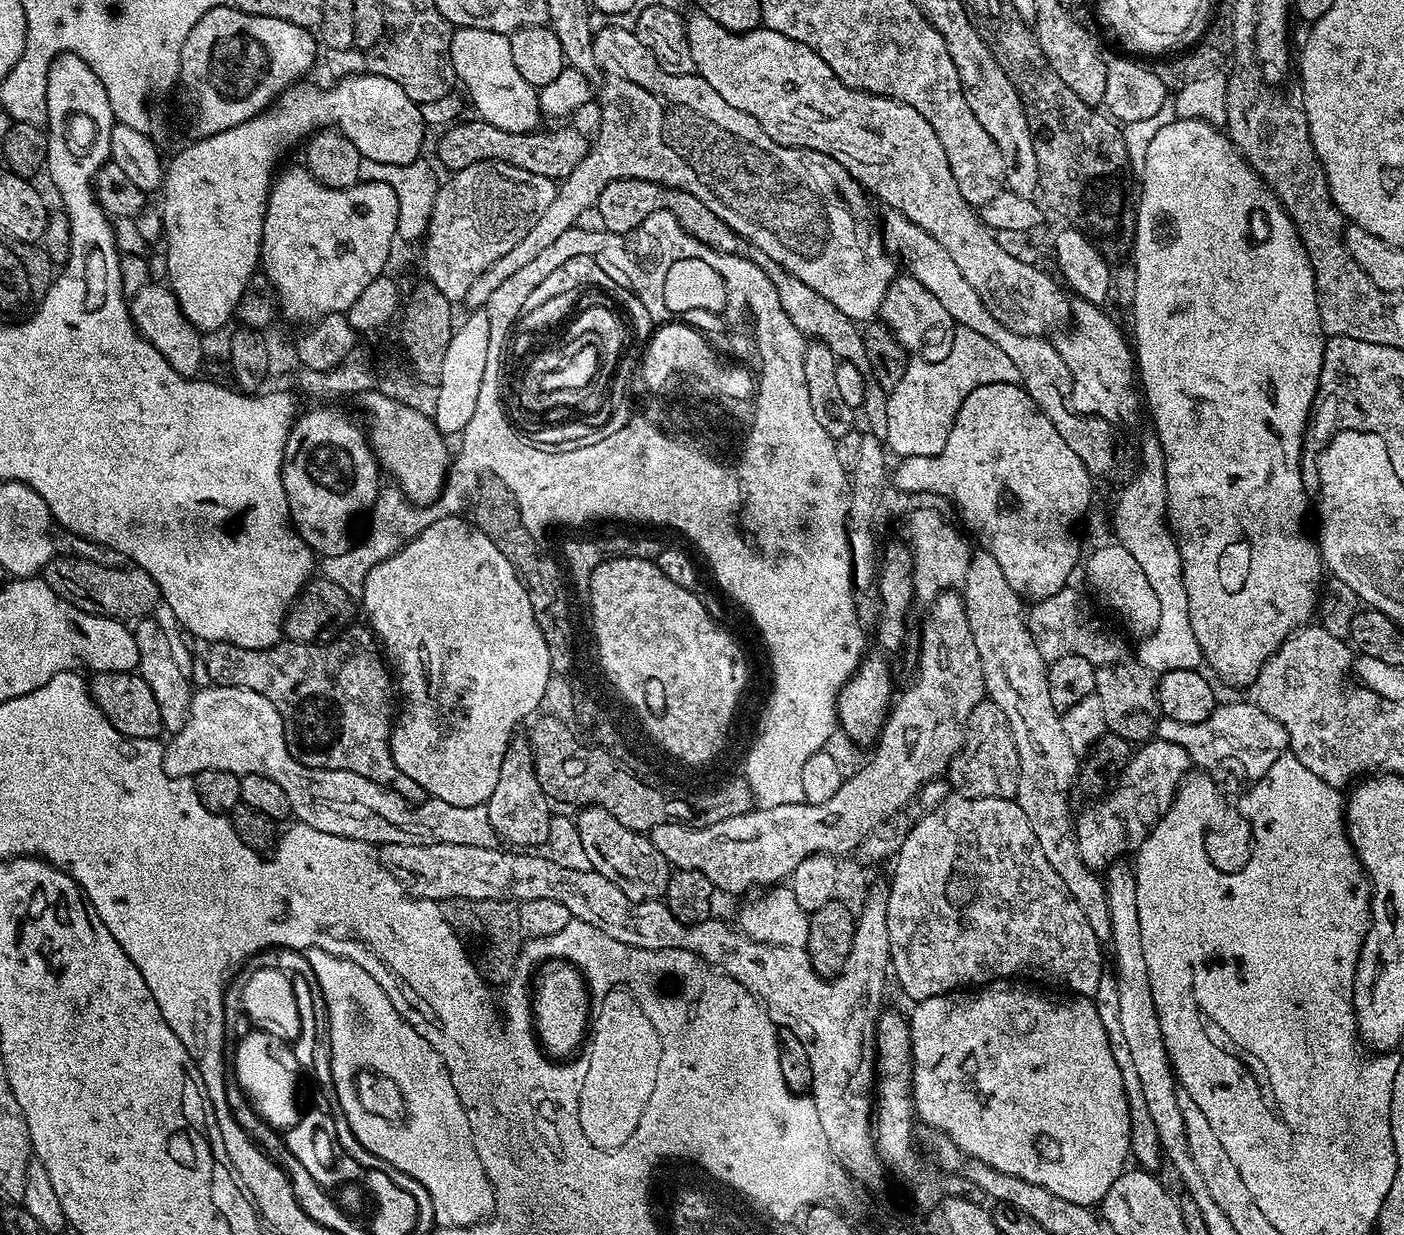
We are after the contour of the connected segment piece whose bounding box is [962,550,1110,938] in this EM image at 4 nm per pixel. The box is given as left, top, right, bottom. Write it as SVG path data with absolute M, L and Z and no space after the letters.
M983 550L971 553L972 561L968 563L966 578L962 585L966 622L970 626L970 634L974 634L974 646L978 646L978 658L982 658L982 674L984 675L984 691L987 699L993 700L1006 714L1006 722L1010 722L1010 730L1014 734L1014 746L1018 746L1018 790L1015 794L1016 805L1026 814L1026 822L1030 822L1030 830L1034 830L1034 838L1038 838L1038 846L1042 846L1042 854L1046 854L1046 862L1058 870L1066 890L1082 906L1082 914L1086 914L1086 922L1090 922L1090 930L1101 938L1110 937L1110 906L1106 898L1104 881L1093 869L1082 862L1076 845L1076 829L1074 812L1068 809L1068 791L1072 788L1072 780L1078 776L1078 758L1074 750L1070 750L1070 742L1062 731L1061 713L1057 712L1054 702L1050 702L1050 686L1048 685L1048 669L1040 651L1036 649L1034 638L1028 629L1026 608L1022 597L1006 582L1006 574L1002 574L1002 566L998 566L994 554Z

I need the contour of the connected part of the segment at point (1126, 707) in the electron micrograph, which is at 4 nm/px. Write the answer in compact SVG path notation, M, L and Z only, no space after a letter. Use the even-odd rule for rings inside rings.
M1132 658L1119 660L1114 664L1101 665L1096 670L1095 686L1094 694L1101 699L1109 732L1134 744L1151 739L1160 715L1155 679L1147 668Z

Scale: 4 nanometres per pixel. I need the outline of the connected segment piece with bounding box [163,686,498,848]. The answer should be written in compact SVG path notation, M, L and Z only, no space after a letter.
M207 686L193 691L188 716L169 740L172 741L163 745L168 776L195 778L202 770L226 770L239 777L266 774L266 778L286 790L292 816L299 823L322 830L322 834L338 834L373 846L449 844L495 848L498 844L485 805L450 806L450 802L429 798L414 806L394 790L362 778L362 774L303 765L288 748L284 719L253 688Z

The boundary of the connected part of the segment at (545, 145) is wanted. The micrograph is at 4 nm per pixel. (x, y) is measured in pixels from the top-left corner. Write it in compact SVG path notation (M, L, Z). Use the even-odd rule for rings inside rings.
M474 118L472 120L473 120L472 122L459 121L458 123L455 123L454 125L447 127L441 133L443 135L439 138L439 140L436 144L436 154L441 162L441 164L448 168L447 171L453 172L458 169L465 169L466 166L473 165L474 162L494 160L494 161L504 161L508 165L518 166L519 169L527 170L532 174L539 174L543 177L550 177L554 181L559 181L561 179L564 179L565 177L567 177L569 174L571 174L573 172L574 167L578 166L579 162L582 162L582 158L584 158L586 156L586 154L588 153L589 147L590 147L589 137L586 138L580 131L578 131L574 128L556 128L554 130L548 130L546 132L544 132L545 130L537 130L534 132L512 132L512 131L500 130L496 126L494 126L492 123L486 123L484 120L481 120L479 118Z

